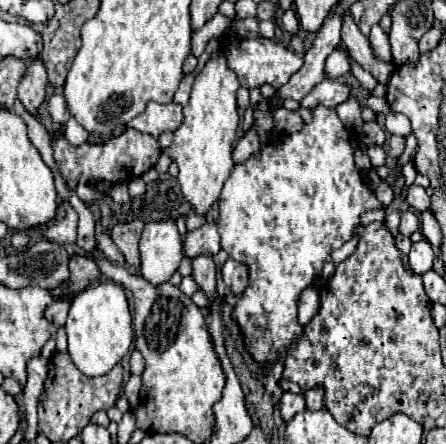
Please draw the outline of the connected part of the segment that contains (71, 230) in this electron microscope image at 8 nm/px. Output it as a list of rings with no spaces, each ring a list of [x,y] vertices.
[[[62,202],[62,206],[66,208],[66,218],[48,227],[44,237],[52,242],[76,242],[78,214],[70,206],[70,202]]]

